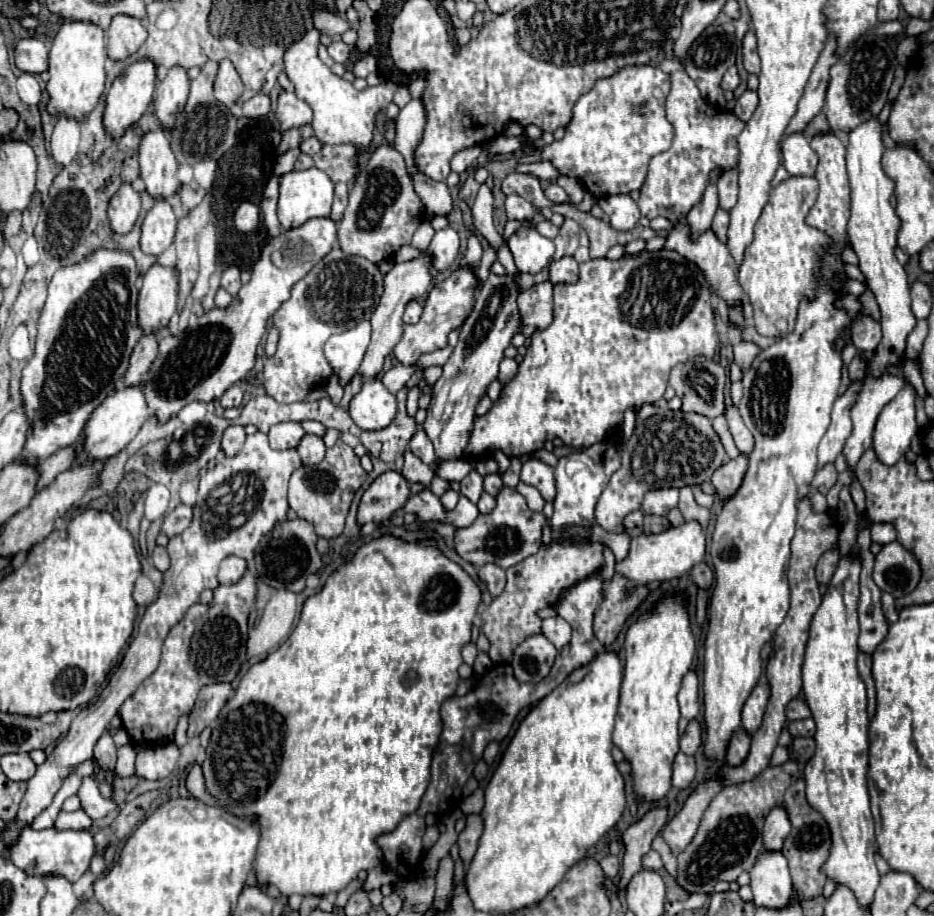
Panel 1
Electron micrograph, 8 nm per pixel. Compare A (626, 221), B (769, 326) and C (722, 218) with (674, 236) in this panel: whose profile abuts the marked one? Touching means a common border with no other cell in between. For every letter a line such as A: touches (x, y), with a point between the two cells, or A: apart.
A: apart
B: touches (740, 285)
C: touches (716, 235)

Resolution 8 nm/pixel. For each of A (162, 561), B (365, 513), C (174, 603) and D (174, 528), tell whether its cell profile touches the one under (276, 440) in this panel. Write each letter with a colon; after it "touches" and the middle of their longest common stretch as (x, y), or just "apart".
A: apart
B: apart
C: touches (275, 448)
D: apart

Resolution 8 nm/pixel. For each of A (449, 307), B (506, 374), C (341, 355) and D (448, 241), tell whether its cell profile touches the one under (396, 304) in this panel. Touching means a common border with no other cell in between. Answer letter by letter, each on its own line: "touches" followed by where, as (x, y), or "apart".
A: touches (399, 340)
B: apart
C: touches (367, 346)
D: touches (430, 256)

